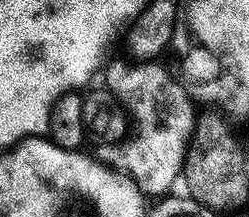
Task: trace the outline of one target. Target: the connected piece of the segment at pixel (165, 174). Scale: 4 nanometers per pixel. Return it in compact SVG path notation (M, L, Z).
M160 61L138 64L125 62L111 63L109 71L107 66L104 85L121 103L121 108L131 123L131 133L122 141L102 145L99 158L114 170L128 174L142 194L161 196L172 191L169 189L172 188L173 181L176 178L178 181L185 169L185 154L189 150L189 143L195 138L195 103L180 81L160 66Z

